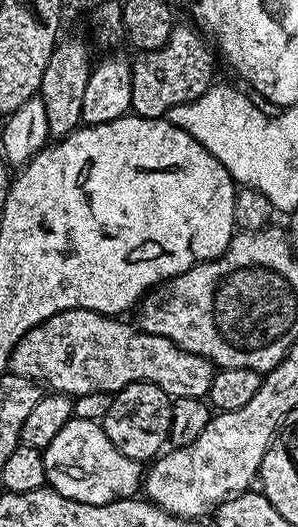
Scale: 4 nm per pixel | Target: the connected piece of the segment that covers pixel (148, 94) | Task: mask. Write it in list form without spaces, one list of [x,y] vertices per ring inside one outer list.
[[[173,24],[172,34],[161,49],[156,50],[154,53],[140,53],[137,56],[138,59],[135,58],[132,61],[131,112],[135,116],[164,117],[170,111],[170,107],[178,107],[182,103],[198,99],[204,94],[204,90],[213,84],[212,72],[216,69],[216,61],[218,65],[217,54],[211,48],[209,48],[210,50],[204,49],[203,43],[205,44],[205,42],[198,36],[197,30],[191,24],[188,25]]]

